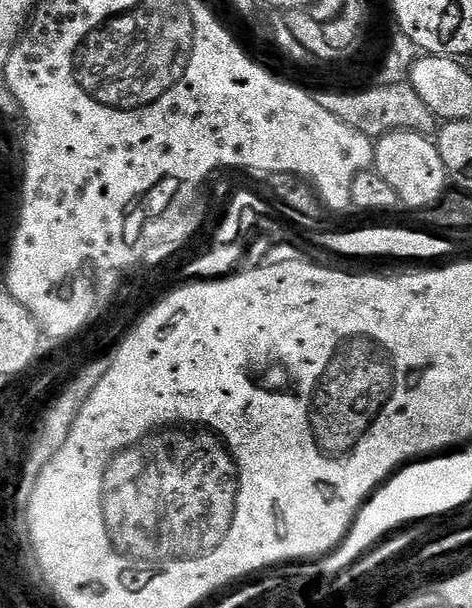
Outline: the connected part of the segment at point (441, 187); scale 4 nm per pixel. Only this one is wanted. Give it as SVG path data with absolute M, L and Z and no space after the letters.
M393 131L387 135L377 136L372 167L380 177L384 177L384 181L388 181L388 186L392 188L392 193L396 193L403 208L433 207L447 194L448 176L444 169L444 161L440 161L437 142L420 133Z

